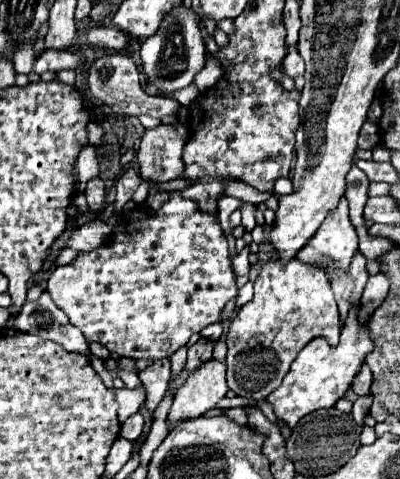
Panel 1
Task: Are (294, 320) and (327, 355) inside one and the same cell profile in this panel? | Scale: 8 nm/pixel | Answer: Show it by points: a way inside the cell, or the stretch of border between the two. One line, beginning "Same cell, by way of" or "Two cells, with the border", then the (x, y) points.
Two cells, with the border (289, 372), (292, 362), (296, 360), (300, 350), (314, 338), (325, 336), (332, 346), (337, 346), (343, 321)

